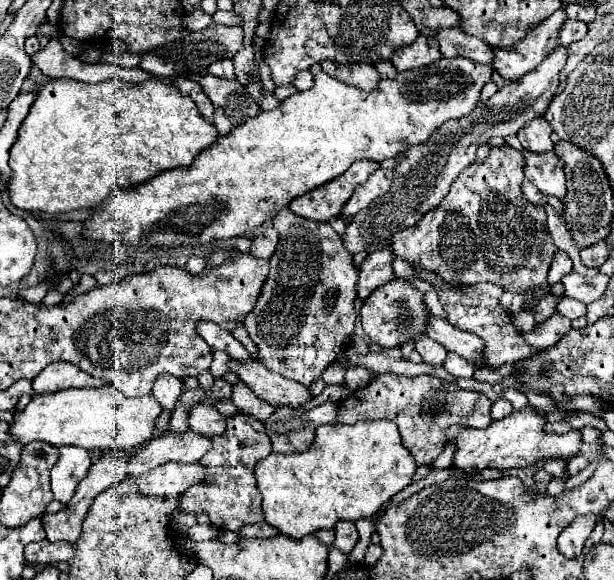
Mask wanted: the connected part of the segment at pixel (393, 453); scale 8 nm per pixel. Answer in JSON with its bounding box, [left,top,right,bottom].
[255,421,417,539]

